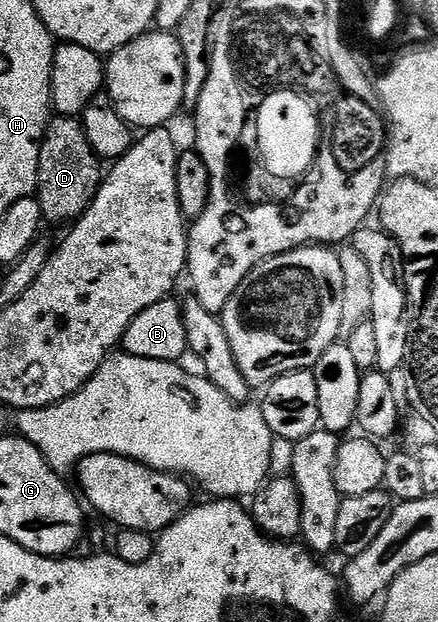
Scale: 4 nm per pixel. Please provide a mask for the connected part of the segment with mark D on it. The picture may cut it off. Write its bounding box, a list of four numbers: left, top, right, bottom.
[36,115,104,225]

